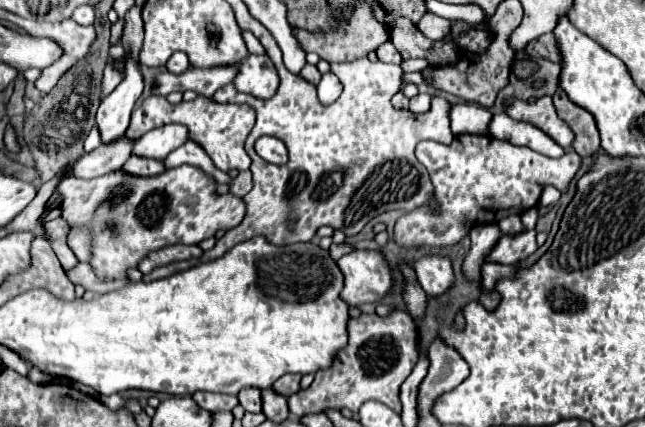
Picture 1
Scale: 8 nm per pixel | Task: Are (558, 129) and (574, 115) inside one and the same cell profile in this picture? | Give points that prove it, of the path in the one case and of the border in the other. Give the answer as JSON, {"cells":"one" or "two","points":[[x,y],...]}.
{"cells":"two","points":[[552,95],[553,104],[558,116],[565,120],[566,124],[574,131],[575,138],[572,149]]}

